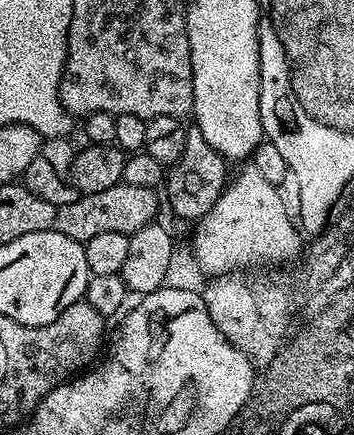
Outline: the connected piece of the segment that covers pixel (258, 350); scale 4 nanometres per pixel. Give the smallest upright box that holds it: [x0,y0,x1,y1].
[203,271,287,367]

